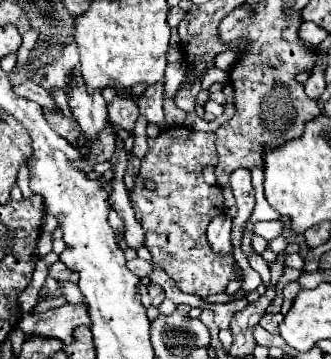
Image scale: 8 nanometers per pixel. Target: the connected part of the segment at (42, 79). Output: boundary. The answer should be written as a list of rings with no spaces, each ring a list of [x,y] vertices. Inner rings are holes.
[[[69,42],[63,50],[63,54],[53,60],[47,66],[41,66],[39,70],[35,70],[31,74],[31,80],[43,88],[47,88],[47,92],[53,98],[53,90],[65,90],[67,88],[67,78],[69,78],[69,70],[75,68],[75,64],[79,64],[79,50],[75,46],[75,42]]]

